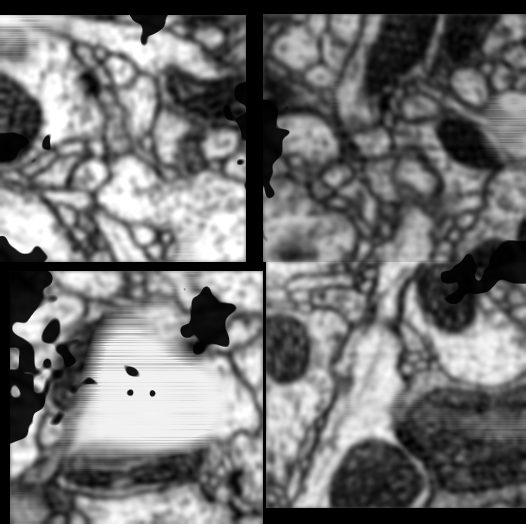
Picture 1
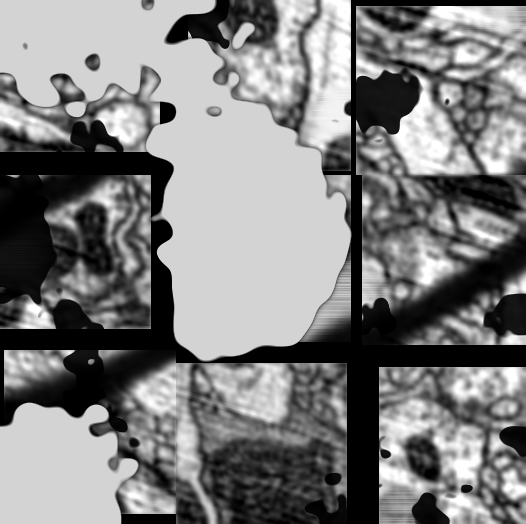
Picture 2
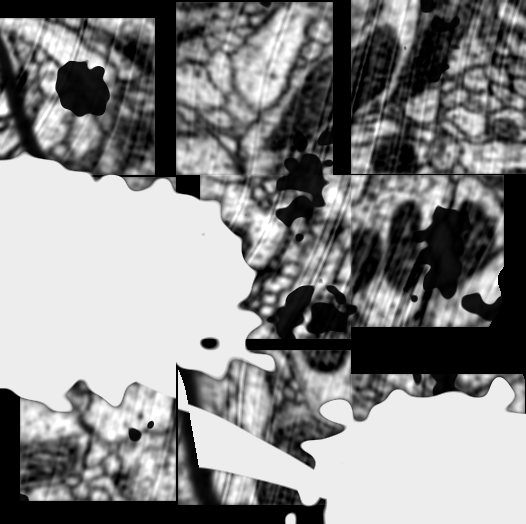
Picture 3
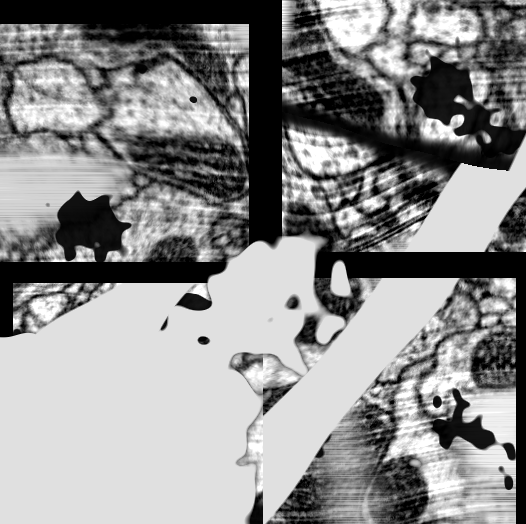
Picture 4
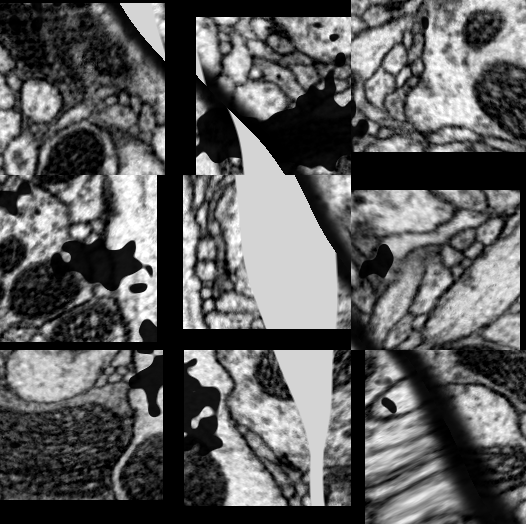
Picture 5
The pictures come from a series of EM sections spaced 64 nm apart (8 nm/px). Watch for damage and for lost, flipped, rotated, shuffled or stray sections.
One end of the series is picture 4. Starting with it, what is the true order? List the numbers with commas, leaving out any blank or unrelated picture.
4, 3, 1, 5, 2

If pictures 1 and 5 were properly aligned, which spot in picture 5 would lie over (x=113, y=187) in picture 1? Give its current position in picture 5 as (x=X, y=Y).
(x=425, y=203)

